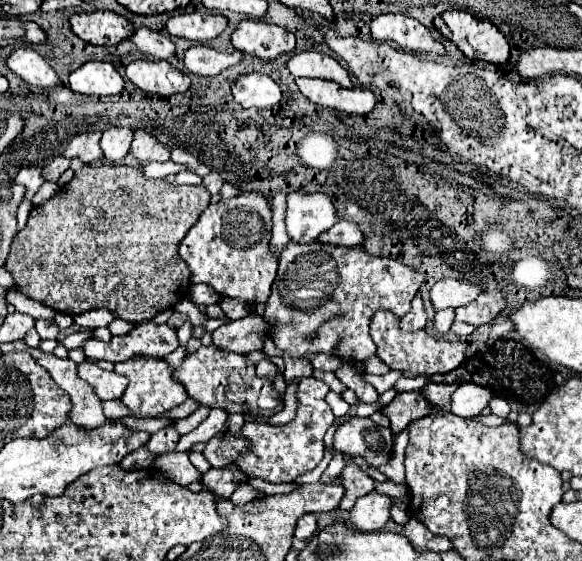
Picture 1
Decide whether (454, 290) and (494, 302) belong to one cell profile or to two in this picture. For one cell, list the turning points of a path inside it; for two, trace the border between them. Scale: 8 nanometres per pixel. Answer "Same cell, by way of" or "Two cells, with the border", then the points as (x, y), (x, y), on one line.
Two cells, with the border (454, 310), (457, 307), (471, 303), (483, 291)

